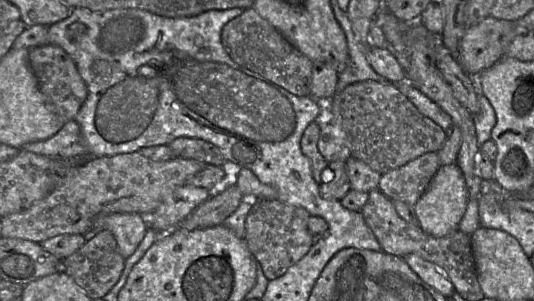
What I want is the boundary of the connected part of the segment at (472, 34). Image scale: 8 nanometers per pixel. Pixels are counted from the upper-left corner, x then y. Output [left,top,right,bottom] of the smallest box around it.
[456,16,513,75]

